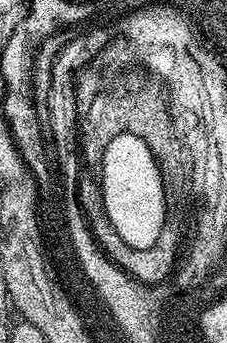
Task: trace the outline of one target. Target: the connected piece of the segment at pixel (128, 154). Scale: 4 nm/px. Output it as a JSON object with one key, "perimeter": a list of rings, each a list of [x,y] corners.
{"perimeter":[[[121,134],[107,144],[105,154],[99,158],[103,200],[107,216],[119,234],[132,249],[149,249],[158,240],[165,220],[165,188],[160,168],[152,149],[139,136]]]}

